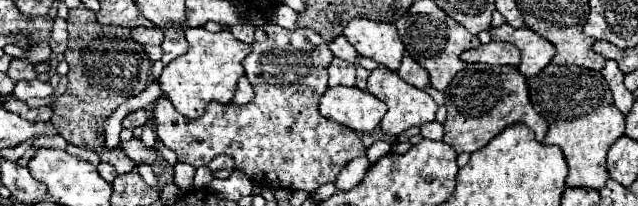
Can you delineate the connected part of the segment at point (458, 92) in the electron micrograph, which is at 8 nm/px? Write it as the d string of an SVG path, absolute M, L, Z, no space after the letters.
M468 63L454 75L444 93L448 107L448 117L444 121L444 143L454 147L458 153L474 153L482 149L492 137L496 137L512 123L528 125L534 131L536 139L544 141L548 123L534 111L526 79L518 71L518 67Z

